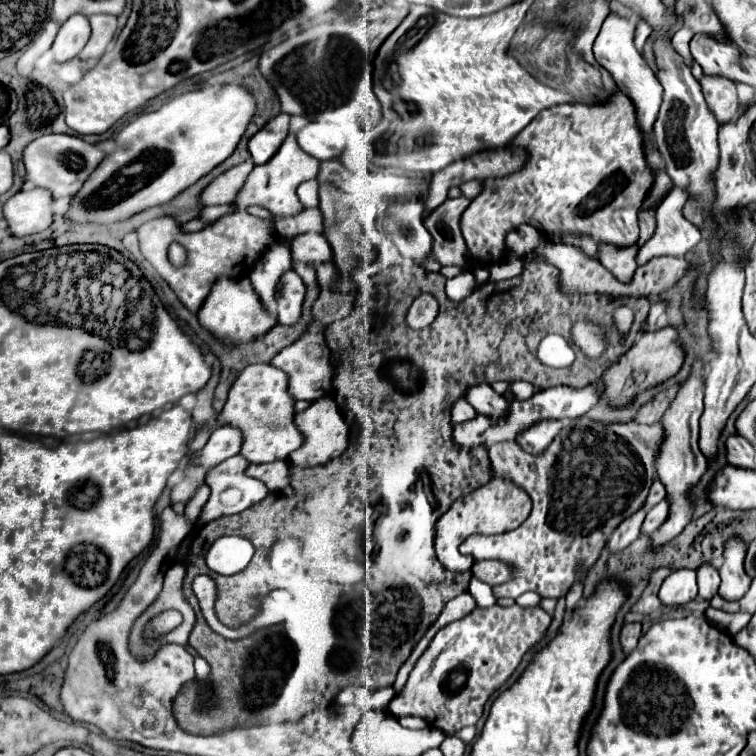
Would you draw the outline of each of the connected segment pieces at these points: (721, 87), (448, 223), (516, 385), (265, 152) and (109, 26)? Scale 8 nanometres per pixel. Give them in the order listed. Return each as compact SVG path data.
M702 76L702 94L706 98L706 104L720 126L732 122L738 114L738 96L736 96L736 84L732 84L726 78L712 78Z
M466 196L448 198L440 208L436 208L424 220L424 226L428 228L434 240L430 256L442 266L468 264L468 250L466 244L462 242L462 232L460 232L460 216L468 208L468 204L470 198Z
M516 381L510 384L510 390L514 392L516 400L528 400L530 396L536 394L536 388L532 388L532 384L526 381Z
M278 114L250 138L248 150L254 158L254 164L264 164L278 152L280 144L288 136L288 120L290 120L288 114Z
M96 14L90 18L92 36L84 46L84 50L80 52L82 60L90 60L90 58L98 60L106 52L106 46L112 42L116 34L116 20L118 20L116 16L108 16L108 14Z

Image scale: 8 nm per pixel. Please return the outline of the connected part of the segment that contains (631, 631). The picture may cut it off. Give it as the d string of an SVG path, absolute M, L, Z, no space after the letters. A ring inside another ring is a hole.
M630 622L630 624L626 624L626 626L622 628L620 642L622 642L622 646L624 646L624 652L626 652L626 654L628 654L628 652L632 652L632 650L636 648L636 644L638 644L640 636L642 636L642 624L640 624L640 622Z

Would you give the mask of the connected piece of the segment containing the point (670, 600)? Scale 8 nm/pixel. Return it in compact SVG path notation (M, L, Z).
M674 570L660 586L658 598L662 606L688 604L698 596L696 572L694 570Z

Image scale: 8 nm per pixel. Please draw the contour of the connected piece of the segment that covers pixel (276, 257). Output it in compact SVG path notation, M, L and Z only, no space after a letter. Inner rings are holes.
M274 242L262 258L256 262L254 270L250 272L250 282L262 300L262 304L274 306L276 304L276 284L280 282L280 276L284 272L292 270L292 258L290 258L290 248L286 244Z

